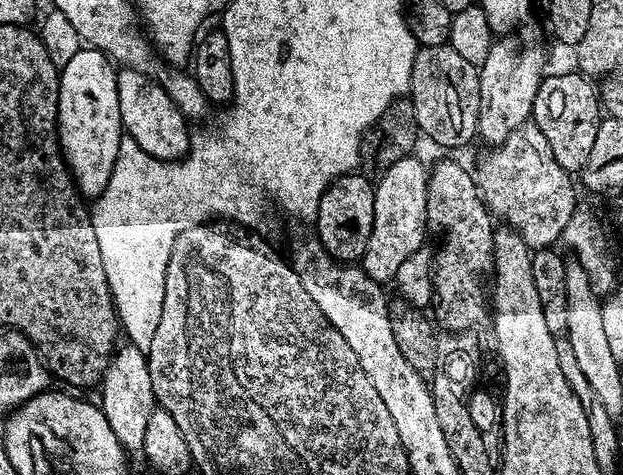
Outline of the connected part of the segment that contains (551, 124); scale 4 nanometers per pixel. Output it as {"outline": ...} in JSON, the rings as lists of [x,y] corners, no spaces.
{"outline":[[[577,70],[562,72],[559,76],[547,75],[538,87],[538,93],[534,99],[532,122],[547,138],[556,162],[571,174],[581,173],[582,169],[586,167],[588,154],[592,154],[592,146],[596,142],[596,130],[600,119],[600,96],[596,88],[590,84],[593,83]]]}

